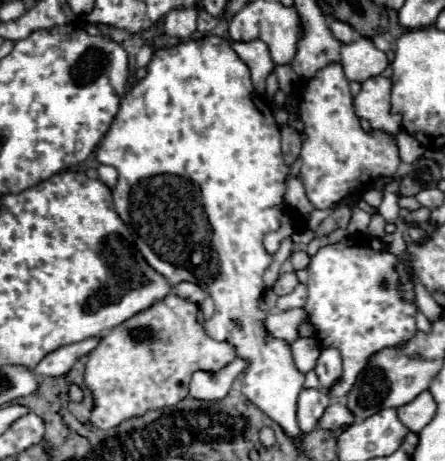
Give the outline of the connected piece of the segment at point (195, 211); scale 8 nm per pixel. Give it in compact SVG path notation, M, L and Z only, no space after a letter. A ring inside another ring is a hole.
M204 36L200 40L186 40L186 42L176 44L172 48L160 48L148 64L146 78L142 78L134 88L130 88L126 92L126 96L122 98L122 104L120 104L120 110L118 110L116 118L114 118L110 130L106 132L106 136L102 138L102 142L96 150L96 158L98 158L100 164L108 164L108 166L114 166L118 170L118 184L112 190L114 208L116 208L118 216L124 220L124 224L128 226L128 230L136 236L136 240L140 240L140 242L136 242L136 246L142 252L142 256L146 258L146 262L154 270L158 270L162 276L166 276L170 284L178 284L182 280L188 280L188 282L194 282L194 284L202 286L202 290L206 290L212 296L212 300L216 304L216 310L214 310L214 316L204 324L206 334L214 340L230 342L232 346L236 346L238 356L242 356L250 362L250 366L246 370L246 376L242 380L244 396L252 404L256 404L262 412L266 412L276 424L280 424L280 428L286 432L286 436L296 440L302 434L302 430L298 428L298 420L296 420L296 400L298 400L298 394L300 394L302 384L304 384L304 374L298 372L298 368L294 366L288 342L274 340L274 338L268 336L264 324L260 324L264 320L264 314L258 308L258 298L262 298L262 294L266 290L266 284L264 284L262 276L264 276L266 268L274 262L274 256L266 252L262 240L268 232L274 232L274 230L280 228L280 220L286 214L284 194L286 194L286 184L288 184L288 174L290 174L290 166L284 162L284 156L282 156L282 150L280 150L280 128L276 126L272 108L266 104L266 112L264 112L264 108L260 108L260 102L262 100L256 100L248 66L238 58L238 54L232 50L228 40L218 38L218 36ZM200 210L204 210L208 222L196 220L196 218L204 218L204 216L198 216L198 214L202 214ZM184 234L186 236L190 234L192 240L196 240L198 244L202 242L202 246L206 246L206 248L184 248Z

